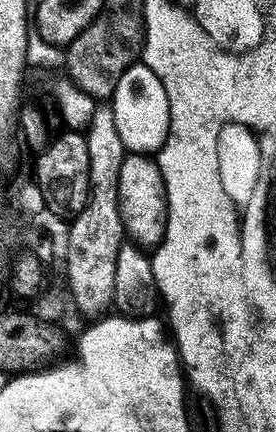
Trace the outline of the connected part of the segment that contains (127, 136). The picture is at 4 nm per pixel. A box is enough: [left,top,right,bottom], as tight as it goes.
[111,62,171,154]

